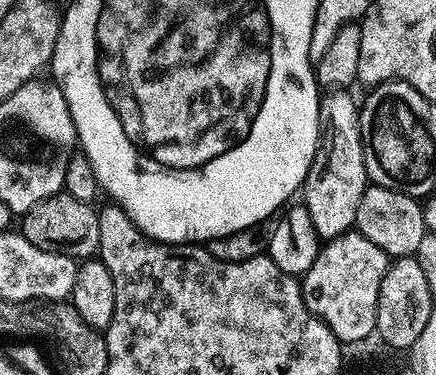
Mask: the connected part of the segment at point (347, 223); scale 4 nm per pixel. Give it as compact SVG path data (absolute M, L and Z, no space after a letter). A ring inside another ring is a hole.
M335 89L320 98L319 148L315 150L313 165L301 188L302 206L306 207L309 217L313 217L313 229L323 241L335 239L354 228L357 205L361 205L361 197L369 185L359 124L360 104L347 94L351 93Z

